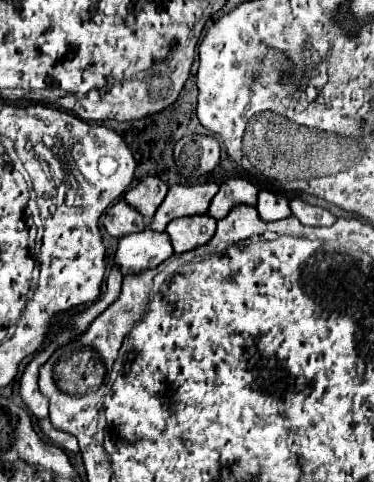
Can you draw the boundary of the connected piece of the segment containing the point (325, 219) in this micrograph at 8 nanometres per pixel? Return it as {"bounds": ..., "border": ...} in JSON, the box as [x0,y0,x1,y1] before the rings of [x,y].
{"bounds":[291,199,335,227],"border":[[[291,199],[291,211],[301,221],[301,225],[309,225],[309,227],[329,227],[329,225],[335,223],[335,217],[327,209],[309,205],[309,203],[301,201],[301,199]]]}

